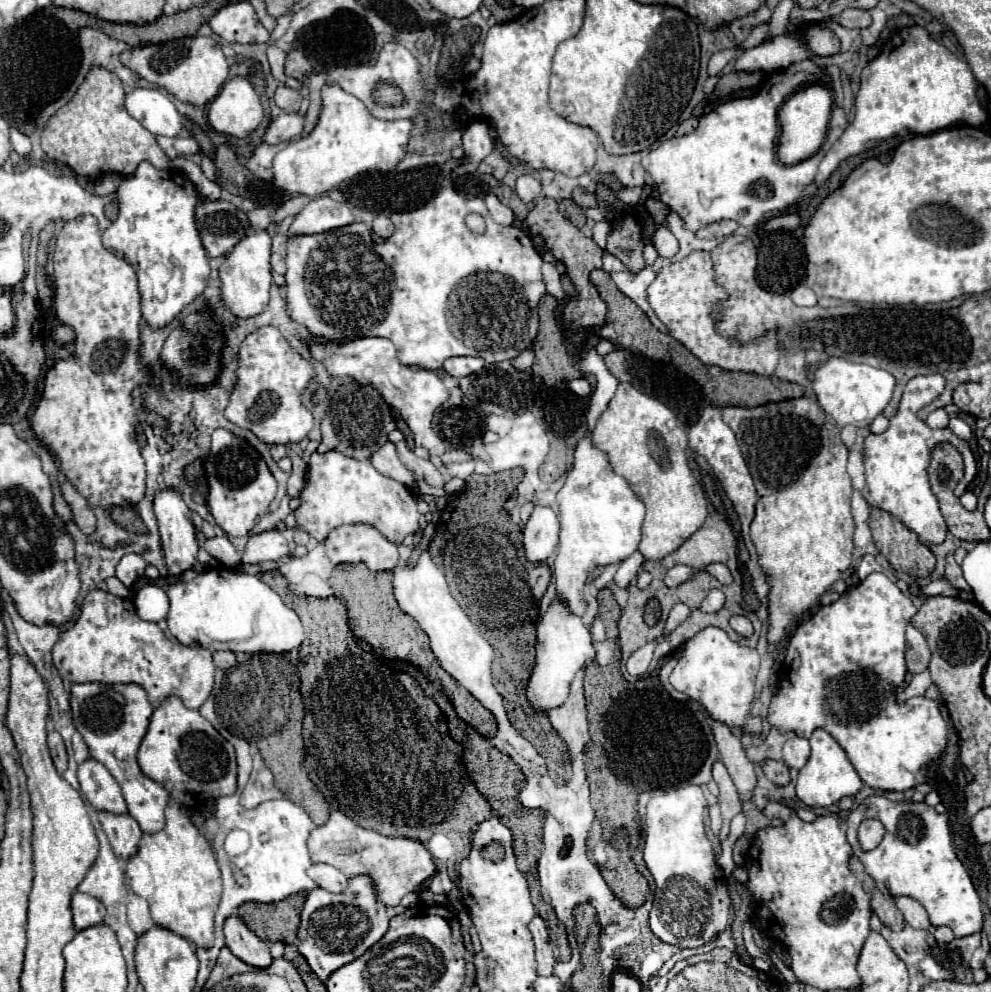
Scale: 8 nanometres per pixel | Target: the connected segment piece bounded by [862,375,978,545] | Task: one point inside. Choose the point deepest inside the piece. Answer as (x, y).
(895, 462)

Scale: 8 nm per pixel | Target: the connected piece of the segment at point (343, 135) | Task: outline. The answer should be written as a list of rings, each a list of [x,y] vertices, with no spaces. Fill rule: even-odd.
[[[324,85],[322,87],[322,111],[320,111],[320,119],[316,129],[300,139],[290,143],[286,149],[282,149],[276,157],[274,157],[274,191],[278,191],[278,195],[284,197],[294,197],[294,195],[310,195],[316,197],[324,191],[330,191],[334,185],[352,179],[360,173],[366,171],[390,171],[394,169],[402,159],[404,159],[404,149],[406,143],[412,135],[414,123],[412,121],[378,121],[374,119],[366,107],[362,105],[362,101],[358,101],[354,95],[342,91],[336,85]]]

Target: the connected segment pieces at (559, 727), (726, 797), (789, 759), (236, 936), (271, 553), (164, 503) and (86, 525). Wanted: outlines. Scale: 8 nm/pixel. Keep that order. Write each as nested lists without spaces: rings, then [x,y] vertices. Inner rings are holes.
[[[581,669],[580,673],[574,677],[572,685],[570,685],[568,701],[562,707],[552,709],[548,713],[548,719],[550,719],[552,727],[556,729],[556,733],[562,737],[562,741],[568,747],[570,761],[576,759],[584,751],[584,745],[590,739],[588,721],[586,721],[586,703],[584,703],[584,691],[582,691],[582,679],[584,679],[584,671]]]
[[[718,759],[714,763],[714,769],[712,769],[712,775],[714,775],[714,781],[718,783],[720,787],[720,795],[718,795],[718,801],[720,801],[720,807],[722,807],[722,829],[720,829],[720,841],[724,841],[728,837],[728,827],[730,827],[730,819],[734,815],[738,815],[742,811],[742,805],[740,805],[740,797],[738,797],[738,791],[724,767],[724,763]]]
[[[790,737],[784,743],[784,763],[788,767],[800,769],[810,757],[810,741],[806,737]]]
[[[230,917],[224,923],[224,937],[226,937],[226,947],[244,963],[258,967],[258,969],[268,969],[274,957],[270,955],[268,943],[258,939],[240,917]]]
[[[270,529],[270,531],[264,531],[260,535],[250,537],[238,570],[242,571],[244,564],[276,561],[276,559],[280,559],[284,555],[288,555],[288,541],[284,539],[284,535],[278,529]]]
[[[164,487],[154,495],[154,513],[158,519],[158,527],[160,527],[160,541],[162,541],[162,549],[164,549],[164,557],[166,557],[166,567],[170,571],[170,575],[180,575],[184,571],[188,571],[194,563],[196,563],[196,553],[198,553],[198,541],[196,541],[196,531],[194,531],[194,523],[190,519],[190,509],[182,499],[182,493],[174,487]]]
[[[64,481],[64,483],[62,483],[62,495],[64,495],[66,503],[68,503],[70,509],[72,509],[74,523],[76,523],[86,535],[90,535],[90,533],[96,529],[96,515],[94,515],[94,509],[90,507],[90,503],[72,487],[70,481]]]

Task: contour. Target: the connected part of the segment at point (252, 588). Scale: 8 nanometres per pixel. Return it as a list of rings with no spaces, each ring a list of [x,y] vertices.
[[[220,567],[198,573],[190,581],[178,581],[168,587],[170,611],[168,631],[182,645],[200,645],[232,653],[288,653],[304,641],[304,629],[298,615],[284,605],[276,591],[256,575]]]

